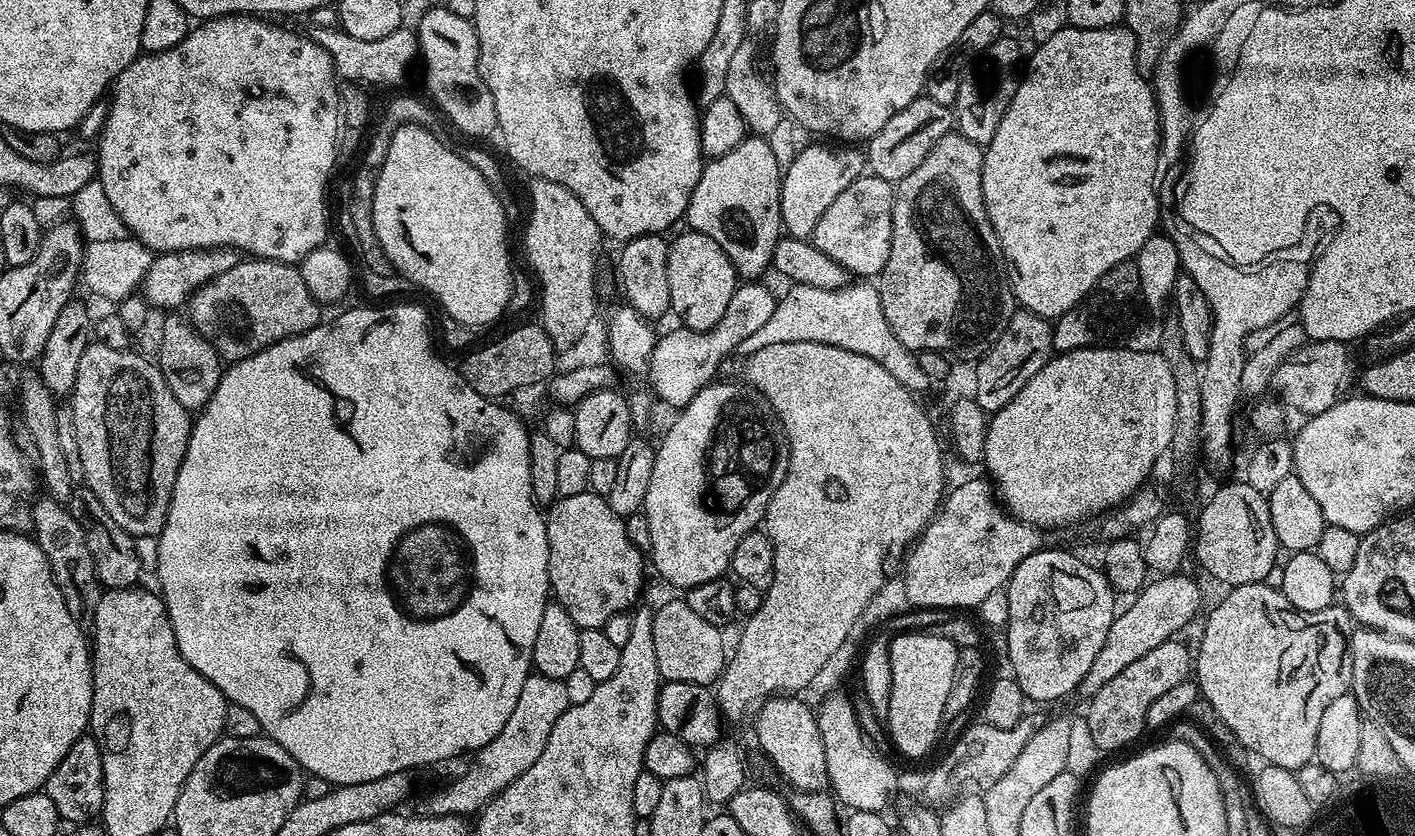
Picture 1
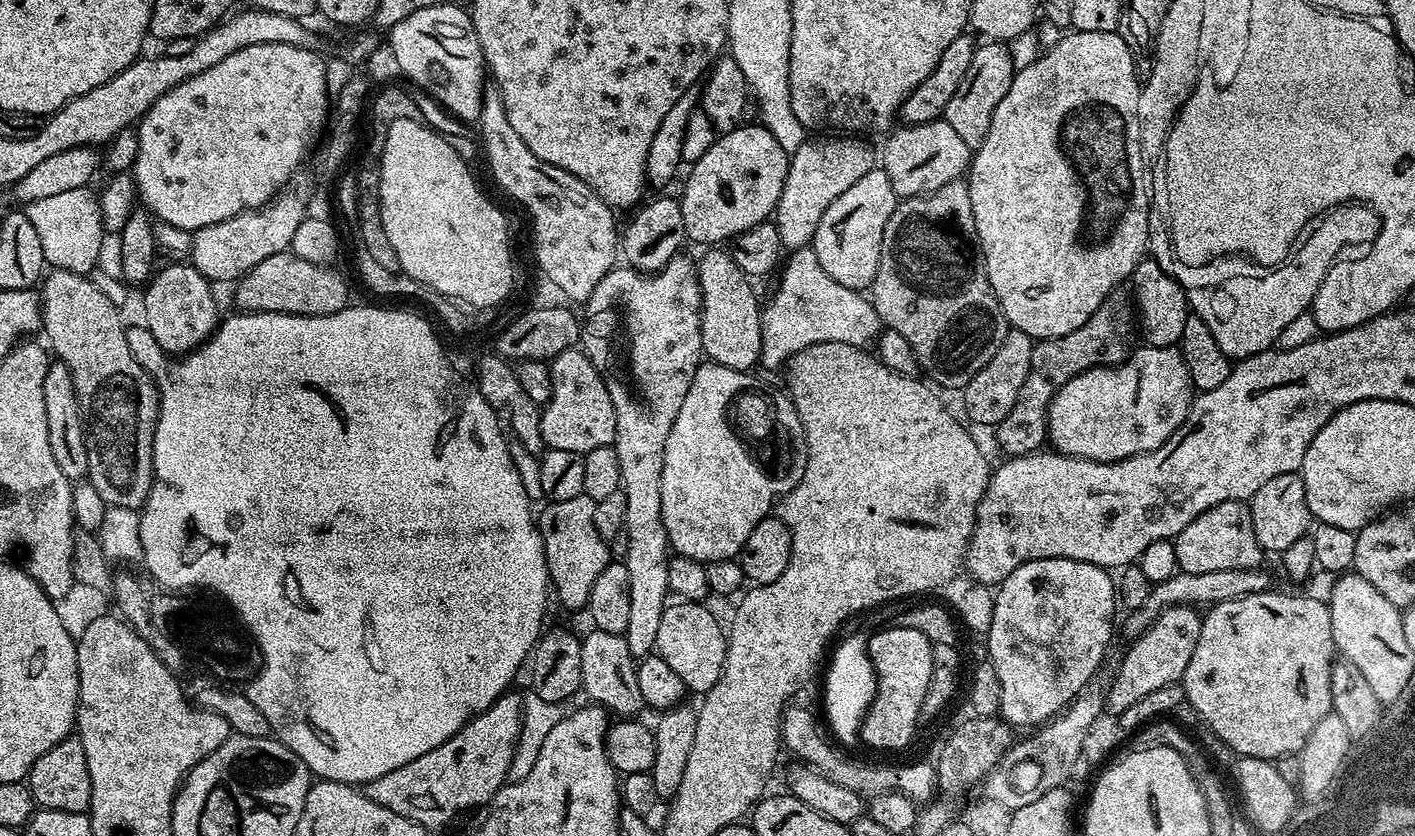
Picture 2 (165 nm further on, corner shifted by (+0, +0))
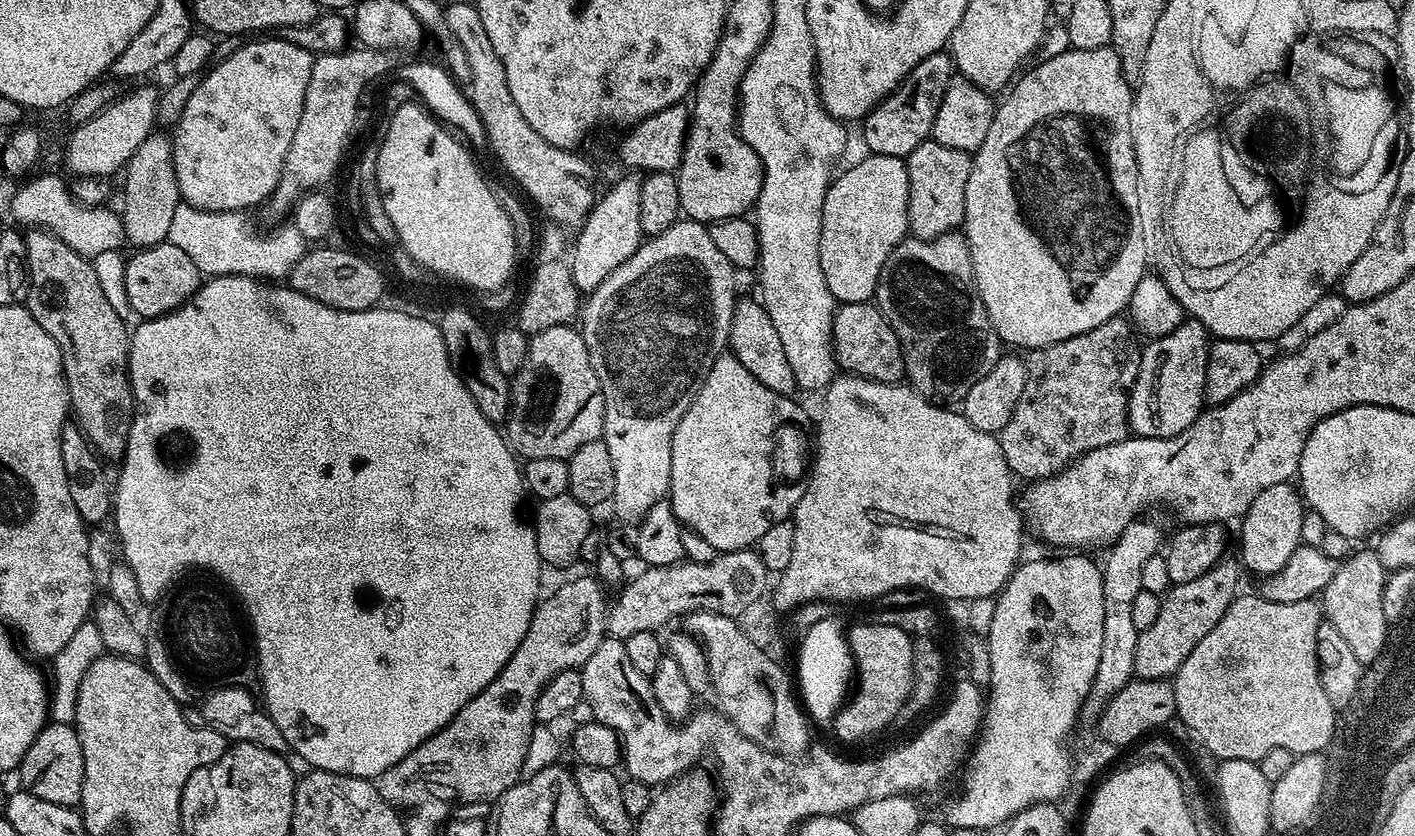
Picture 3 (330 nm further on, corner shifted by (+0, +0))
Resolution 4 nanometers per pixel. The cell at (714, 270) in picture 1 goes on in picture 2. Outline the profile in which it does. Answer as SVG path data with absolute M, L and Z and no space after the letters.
M710 248L697 265L703 296L701 312L703 355L711 362L730 369L749 371L761 354L760 301L752 288L753 281L722 248Z

